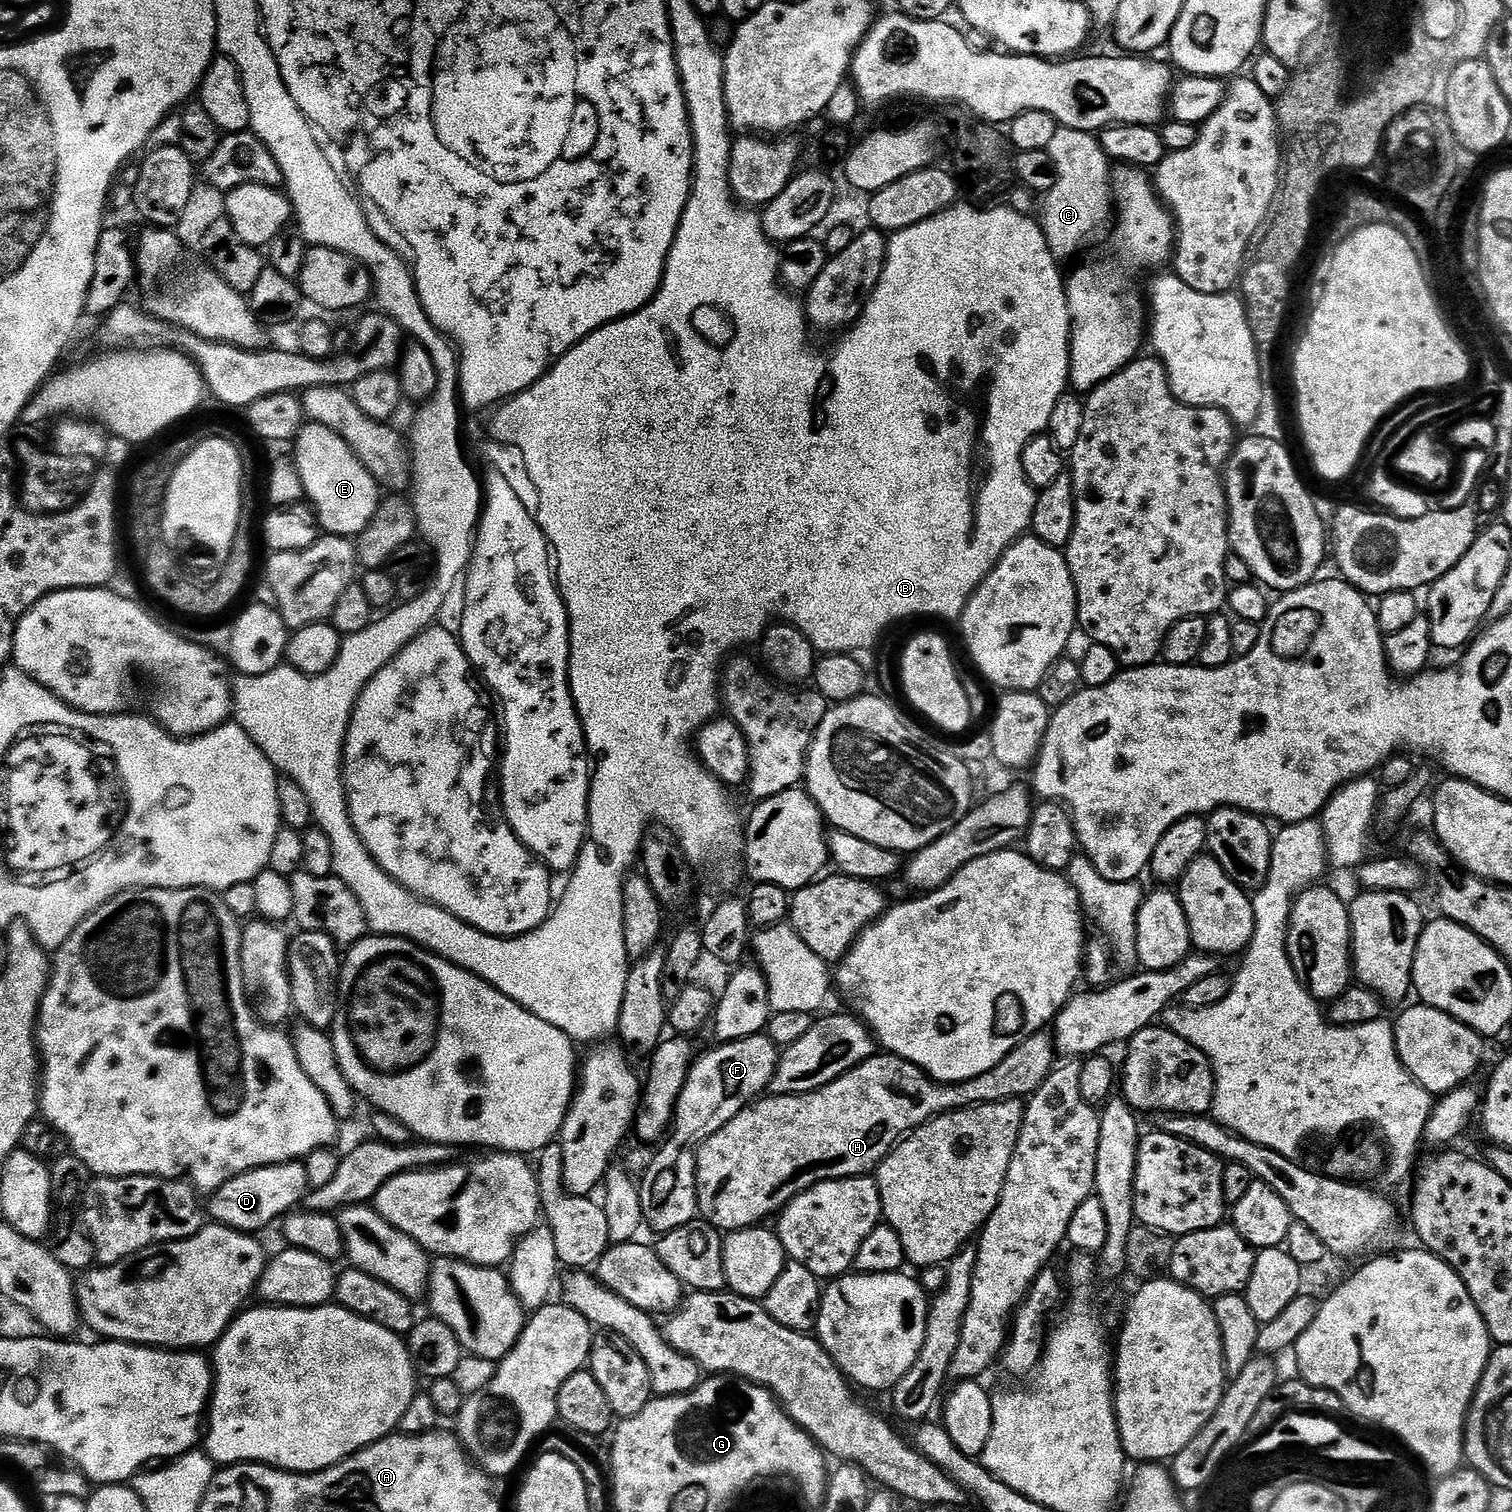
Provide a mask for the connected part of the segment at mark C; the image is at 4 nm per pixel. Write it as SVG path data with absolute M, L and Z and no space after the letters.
M1057 127L1047 151L1056 166L1056 181L1042 200L1042 227L1057 261L1065 262L1071 256L1078 255L1083 248L1098 243L1107 232L1109 235L1114 224L1114 168L1102 150L1099 139L1090 132Z

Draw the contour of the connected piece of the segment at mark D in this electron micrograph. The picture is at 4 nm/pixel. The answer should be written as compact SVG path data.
M292 1160L289 1164L271 1164L230 1178L211 1193L209 1200L212 1201L207 1201L206 1208L211 1219L239 1232L260 1234L263 1228L270 1227L272 1223L275 1225L281 1218L301 1207L310 1191L306 1165L299 1160Z

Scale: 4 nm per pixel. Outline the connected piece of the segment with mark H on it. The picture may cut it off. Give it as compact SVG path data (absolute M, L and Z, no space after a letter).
M1047 1031L1036 1032L1030 1038L1026 1038L994 1070L986 1074L978 1074L978 1078L970 1078L966 1082L957 1084L939 1084L936 1080L931 1080L926 1073L914 1062L906 1062L902 1058L891 1054L874 1054L868 1060L863 1060L857 1068L851 1068L846 1074L842 1074L834 1082L830 1082L824 1088L819 1088L813 1092L803 1092L800 1096L774 1096L761 1098L748 1105L743 1112L738 1113L722 1130L711 1136L706 1143L702 1144L697 1151L697 1186L698 1204L701 1215L714 1225L721 1232L736 1232L738 1229L751 1228L763 1223L767 1216L775 1217L781 1208L787 1206L792 1199L806 1190L810 1190L815 1184L821 1184L827 1180L845 1180L848 1176L867 1176L875 1173L880 1167L880 1163L888 1157L888 1153L904 1139L905 1136L913 1133L936 1116L943 1116L945 1112L961 1112L964 1108L977 1108L979 1104L997 1104L1003 1100L1020 1100L1021 1098L1031 1098L1046 1082L1046 1078L1052 1073L1054 1065L1057 1063L1058 1053L1056 1041Z

